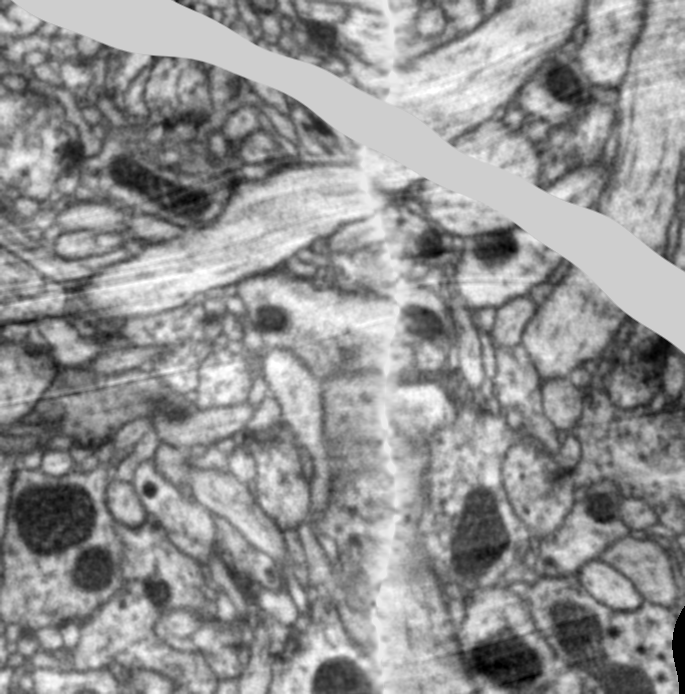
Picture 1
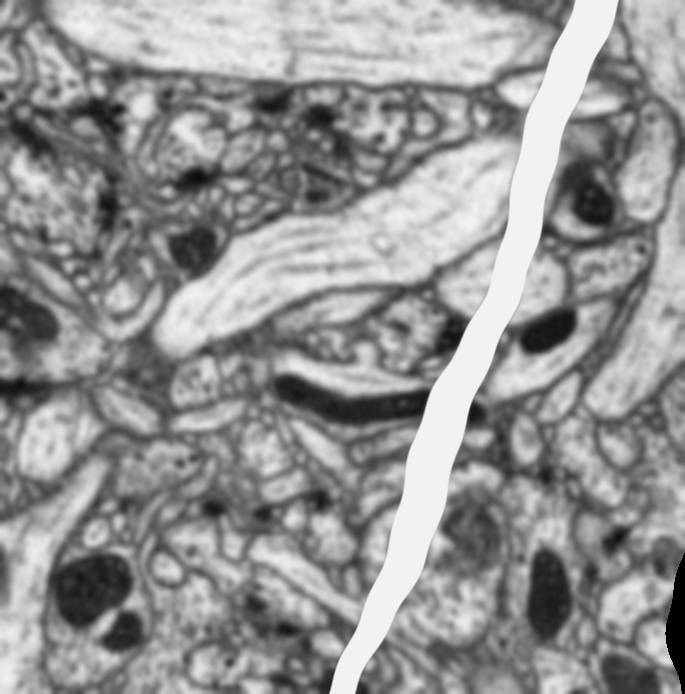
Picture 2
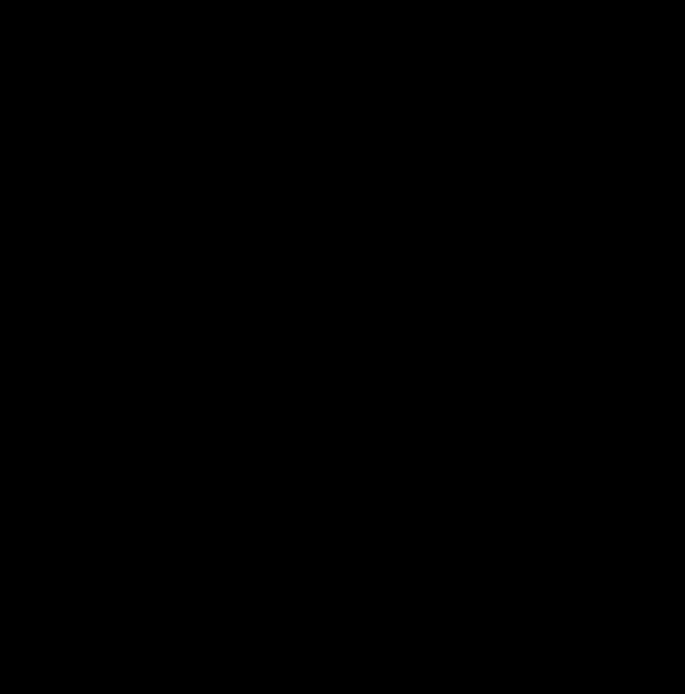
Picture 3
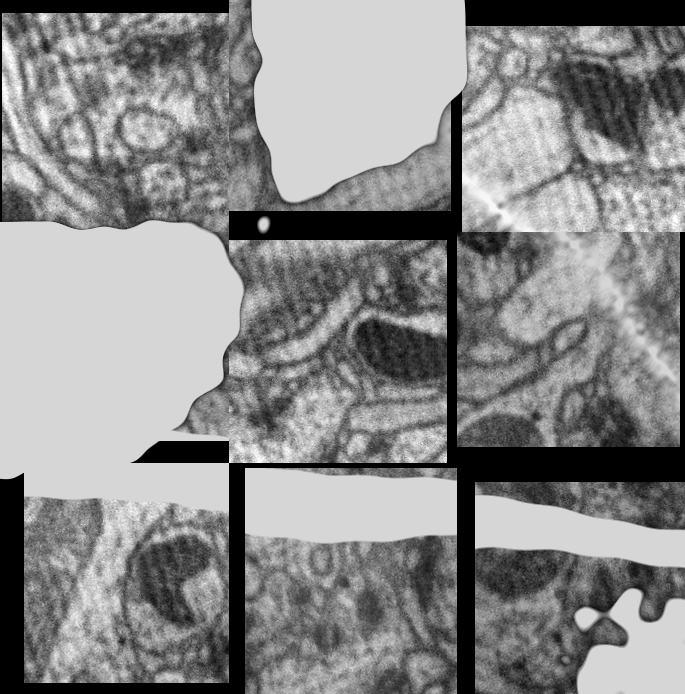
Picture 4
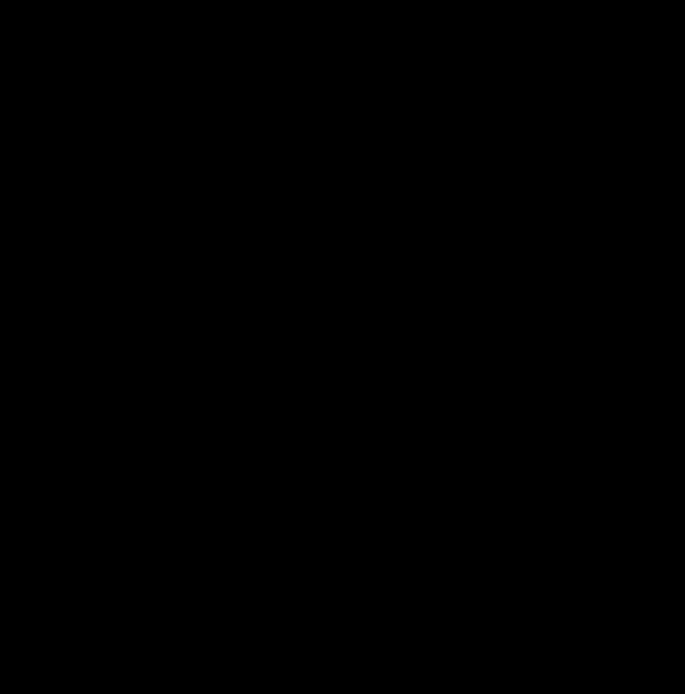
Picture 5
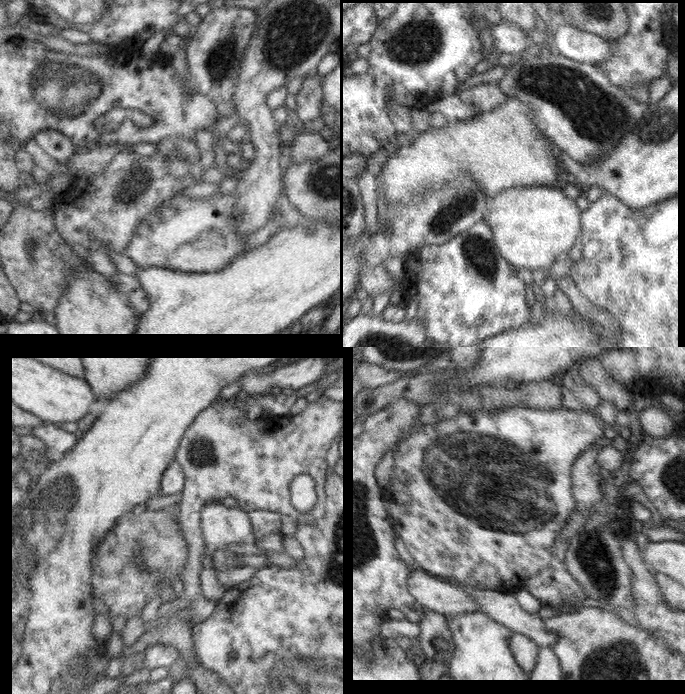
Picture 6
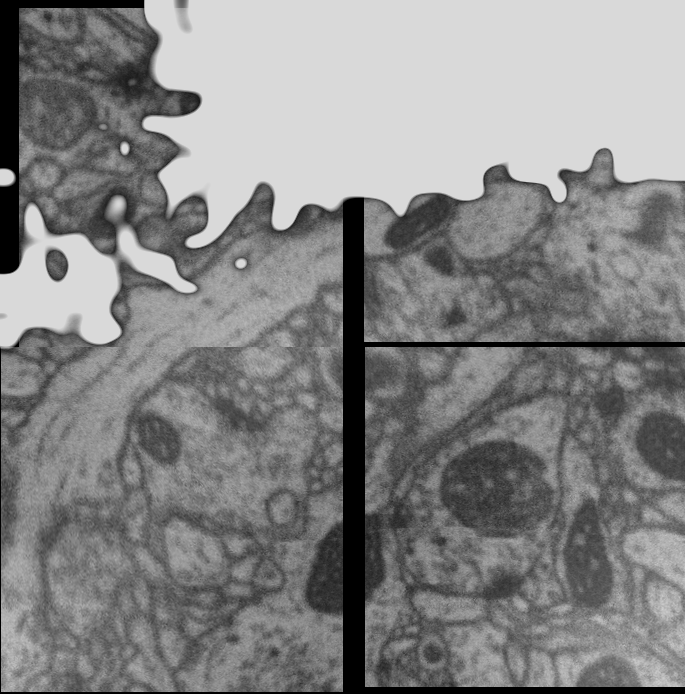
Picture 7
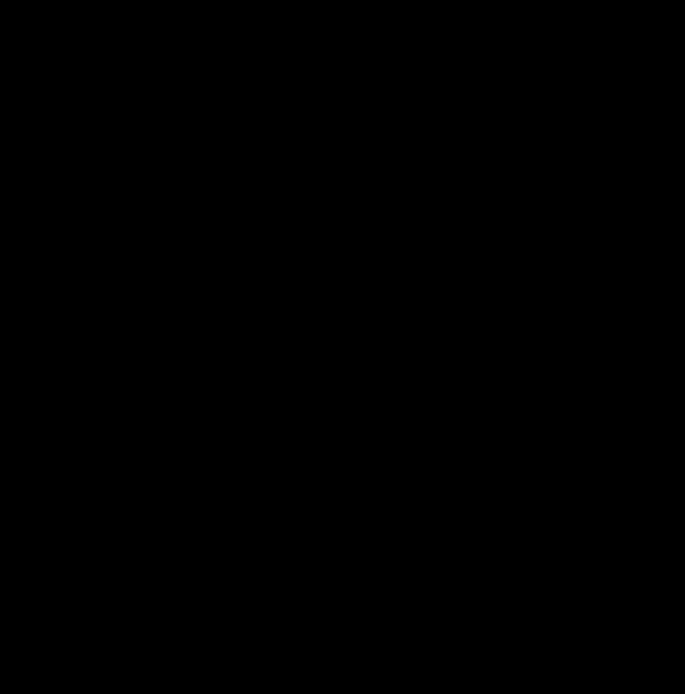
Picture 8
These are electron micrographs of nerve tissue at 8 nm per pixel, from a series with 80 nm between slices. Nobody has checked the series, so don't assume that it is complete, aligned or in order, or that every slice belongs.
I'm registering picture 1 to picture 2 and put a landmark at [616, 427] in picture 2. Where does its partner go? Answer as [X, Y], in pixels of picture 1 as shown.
[555, 377]

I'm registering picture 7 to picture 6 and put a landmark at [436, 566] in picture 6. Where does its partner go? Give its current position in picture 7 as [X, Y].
[433, 577]

